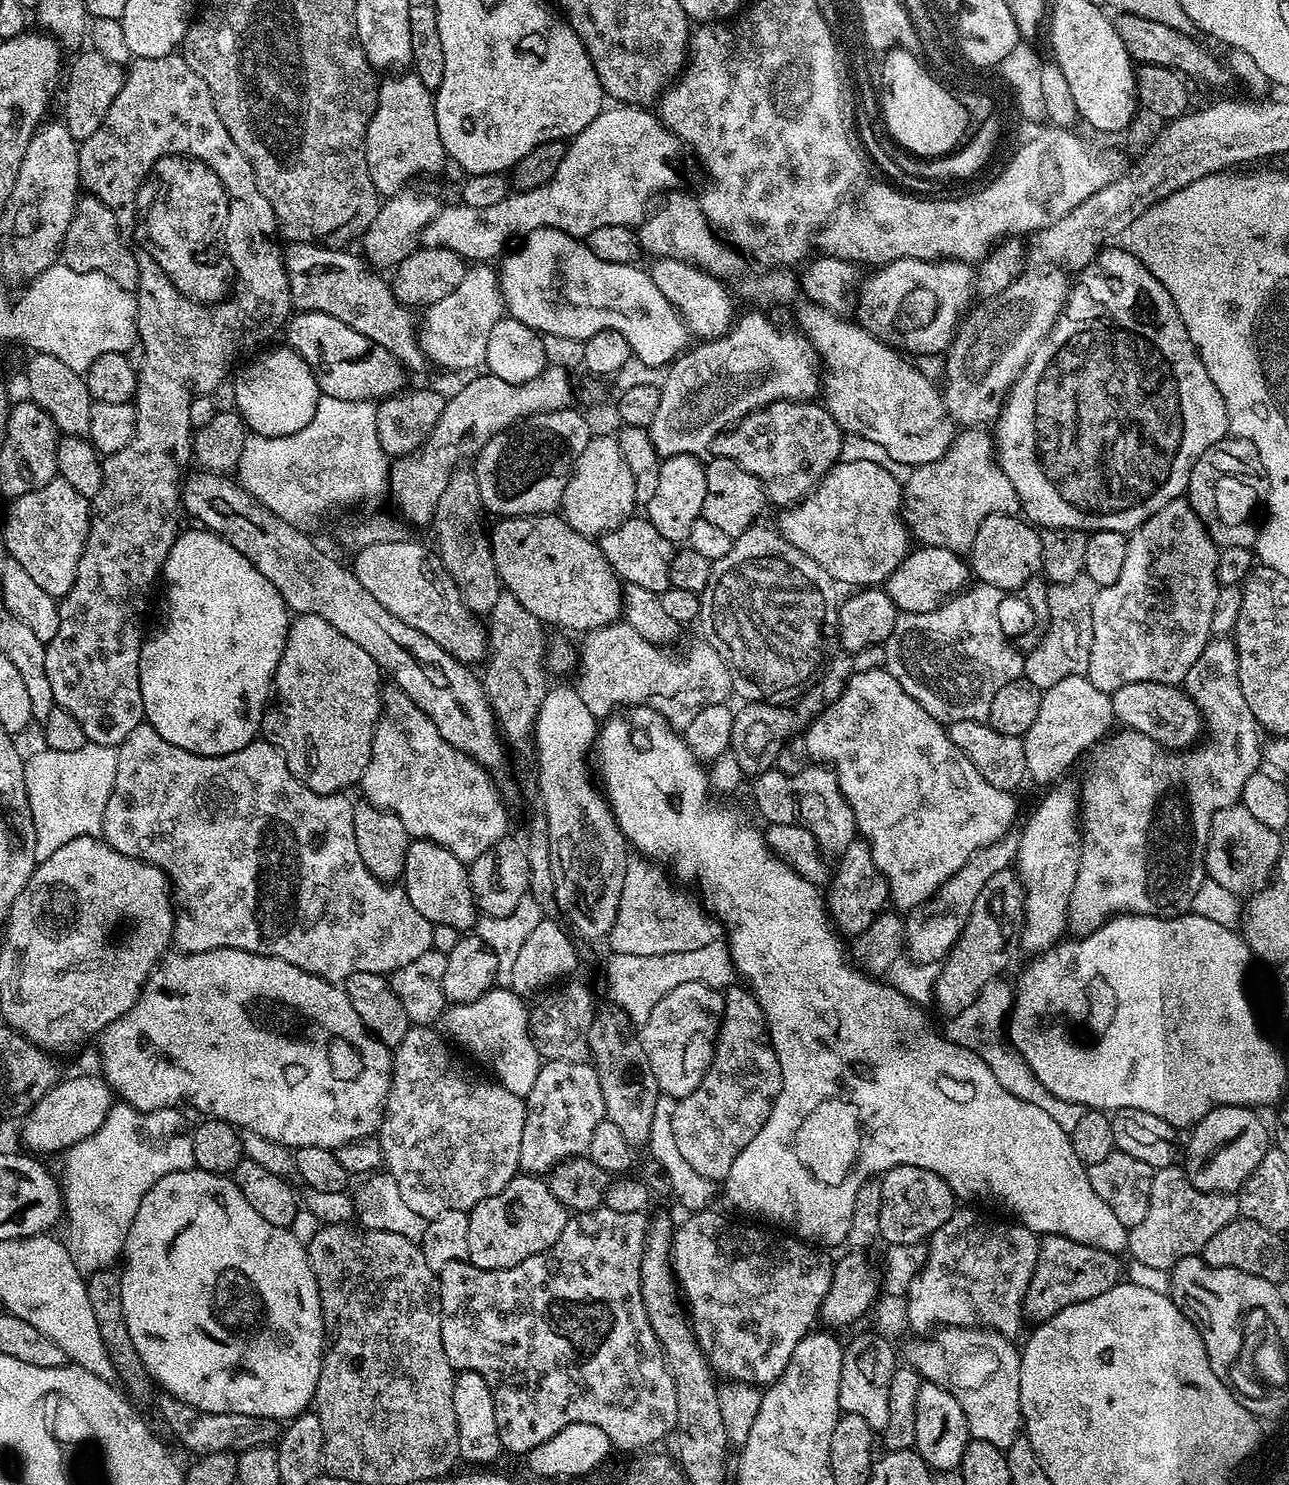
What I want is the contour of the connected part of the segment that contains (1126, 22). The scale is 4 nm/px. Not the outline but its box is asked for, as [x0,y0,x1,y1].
[1113,12,1221,84]

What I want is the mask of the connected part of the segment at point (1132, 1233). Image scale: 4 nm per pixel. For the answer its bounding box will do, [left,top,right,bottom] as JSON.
[1126,1167,1240,1273]

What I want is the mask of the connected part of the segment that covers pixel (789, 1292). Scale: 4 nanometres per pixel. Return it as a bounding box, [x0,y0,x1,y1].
[672,1210,833,1386]

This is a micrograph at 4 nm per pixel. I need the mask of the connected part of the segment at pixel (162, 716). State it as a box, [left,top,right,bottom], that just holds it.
[140,526,290,756]

